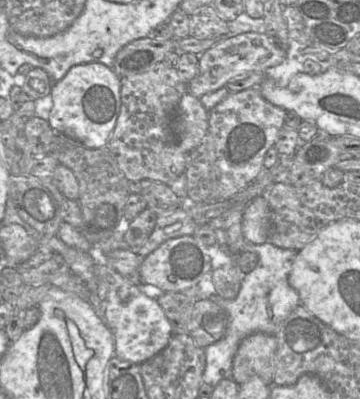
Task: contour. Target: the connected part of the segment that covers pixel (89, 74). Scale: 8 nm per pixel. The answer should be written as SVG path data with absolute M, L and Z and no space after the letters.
M97 62L71 67L60 81L53 82L48 124L56 133L75 139L89 149L107 146L121 107L120 79L112 68Z

